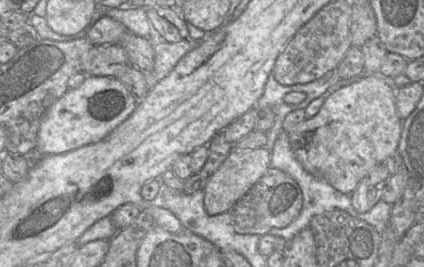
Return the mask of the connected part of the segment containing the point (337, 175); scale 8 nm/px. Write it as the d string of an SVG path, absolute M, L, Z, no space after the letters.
M362 73L362 76L350 83L345 85L338 90L334 91L330 95L328 95L323 105L321 106L319 112L310 119L305 119L303 122L297 124L293 127L287 134L290 140L291 148L293 153L298 160L298 162L302 165L305 171L309 174L317 177L319 179L325 180L328 182L332 187L336 190L340 191L341 193L350 195L357 187L359 182L377 165L385 164L387 158L393 155L395 152L398 151L398 143L401 136L402 130L402 122L403 120L400 118L395 104L395 94L396 88L393 85L393 77L383 76L379 73Z

